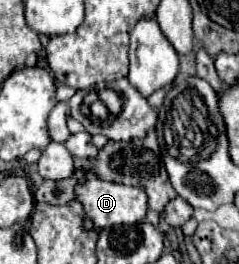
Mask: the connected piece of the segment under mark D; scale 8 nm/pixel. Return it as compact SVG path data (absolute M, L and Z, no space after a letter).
M76 169L74 177L78 179L78 185L74 189L76 201L84 207L86 217L92 219L96 229L104 229L104 227L112 227L112 225L136 225L136 223L144 221L146 211L148 211L148 197L140 187L104 181L96 173L90 173L84 169Z

